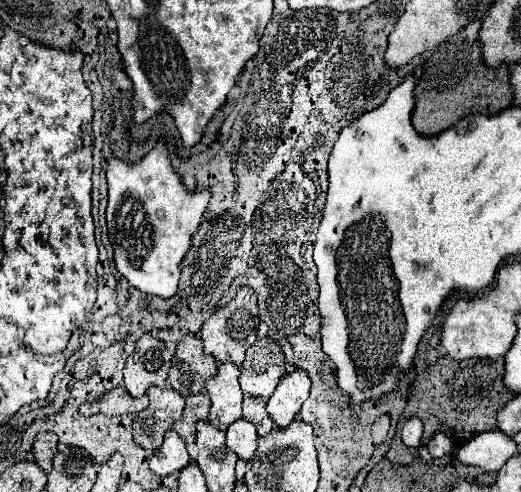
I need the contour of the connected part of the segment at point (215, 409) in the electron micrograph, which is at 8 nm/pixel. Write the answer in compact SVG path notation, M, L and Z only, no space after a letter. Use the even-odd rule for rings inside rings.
M223 363L217 375L207 379L207 395L211 399L209 423L215 427L227 427L241 417L243 393L239 387L241 369L235 363Z

